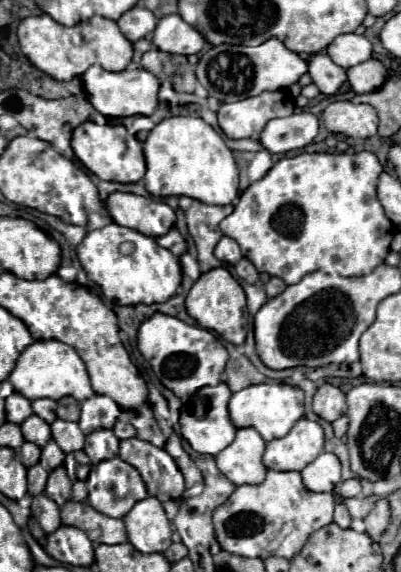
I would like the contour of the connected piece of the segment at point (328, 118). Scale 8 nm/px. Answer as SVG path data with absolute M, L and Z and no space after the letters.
M335 101L323 111L323 123L331 133L343 133L353 139L377 135L377 113L369 105Z

